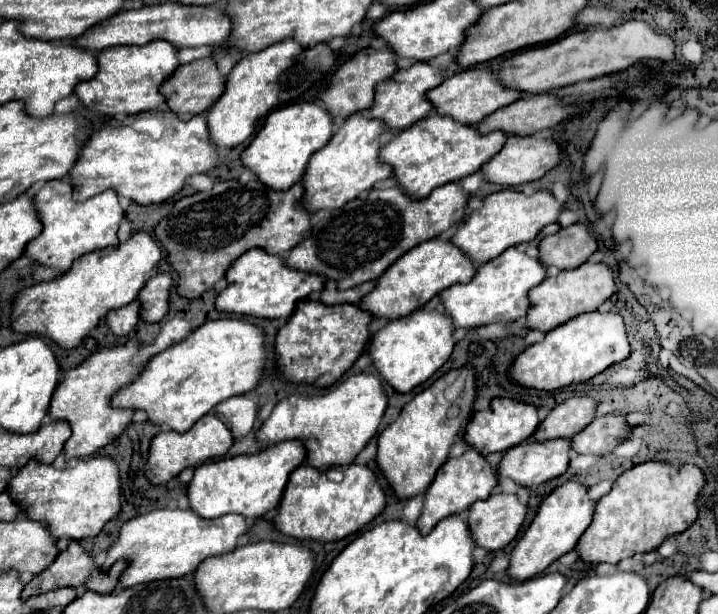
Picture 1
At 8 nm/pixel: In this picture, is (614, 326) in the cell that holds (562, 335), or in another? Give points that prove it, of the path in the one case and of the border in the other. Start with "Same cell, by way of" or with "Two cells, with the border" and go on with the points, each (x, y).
Same cell, by way of (606, 336)

